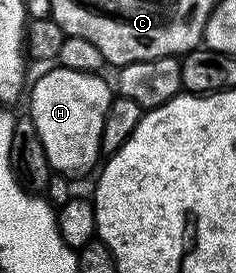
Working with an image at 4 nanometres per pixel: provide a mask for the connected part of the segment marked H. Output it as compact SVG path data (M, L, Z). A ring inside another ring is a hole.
M59 65L56 66L57 69L53 69L45 74L43 74L35 83L31 91L31 111L29 111L29 118L33 120L34 127L37 129L38 136L41 137L41 143L43 148L45 148L47 163L50 165L51 169L54 172L59 173L69 173L71 171L79 171L87 167L94 165L98 155L101 155L102 150L102 137L103 137L103 127L109 117L110 109L112 108L111 104L111 91L113 95L113 89L110 85L110 82L107 82L101 77L102 74L90 71L79 71L71 70L68 67Z

